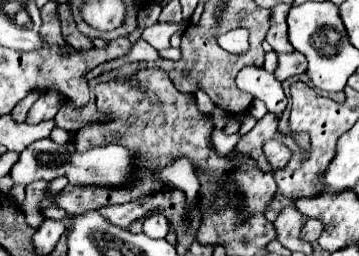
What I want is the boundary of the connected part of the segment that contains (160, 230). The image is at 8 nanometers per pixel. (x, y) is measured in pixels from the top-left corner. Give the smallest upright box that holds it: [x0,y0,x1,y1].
[143,214,168,238]

